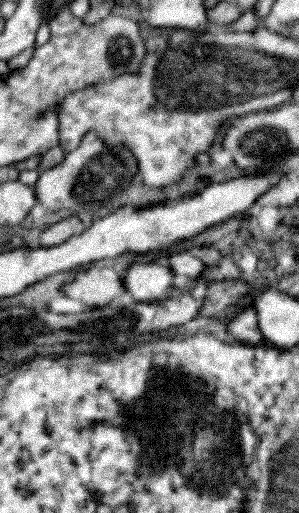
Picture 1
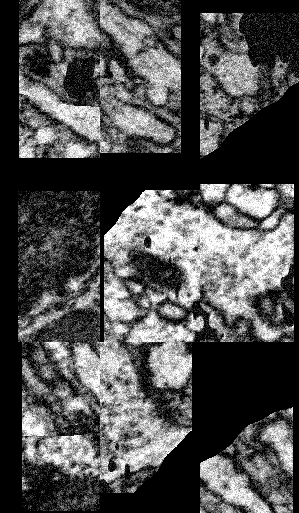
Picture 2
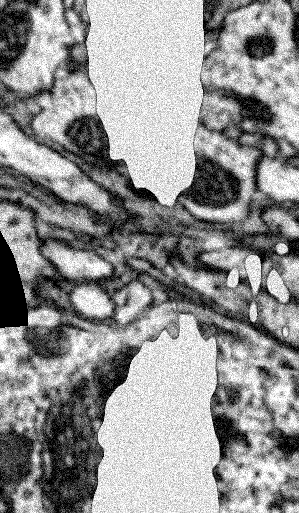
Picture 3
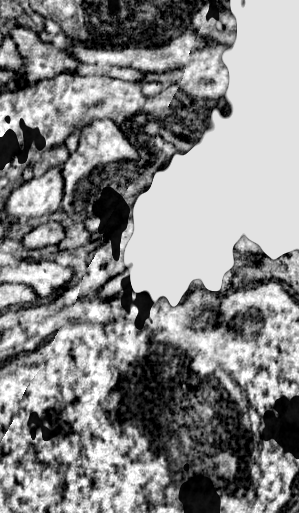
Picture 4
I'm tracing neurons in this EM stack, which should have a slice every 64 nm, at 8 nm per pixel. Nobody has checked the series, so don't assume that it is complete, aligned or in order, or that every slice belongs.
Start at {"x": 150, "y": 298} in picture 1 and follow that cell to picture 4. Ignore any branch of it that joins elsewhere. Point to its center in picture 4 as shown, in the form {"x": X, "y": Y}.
{"x": 47, "y": 279}

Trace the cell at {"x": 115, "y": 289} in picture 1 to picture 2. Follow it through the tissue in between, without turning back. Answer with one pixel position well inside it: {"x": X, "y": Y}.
{"x": 99, "y": 379}

